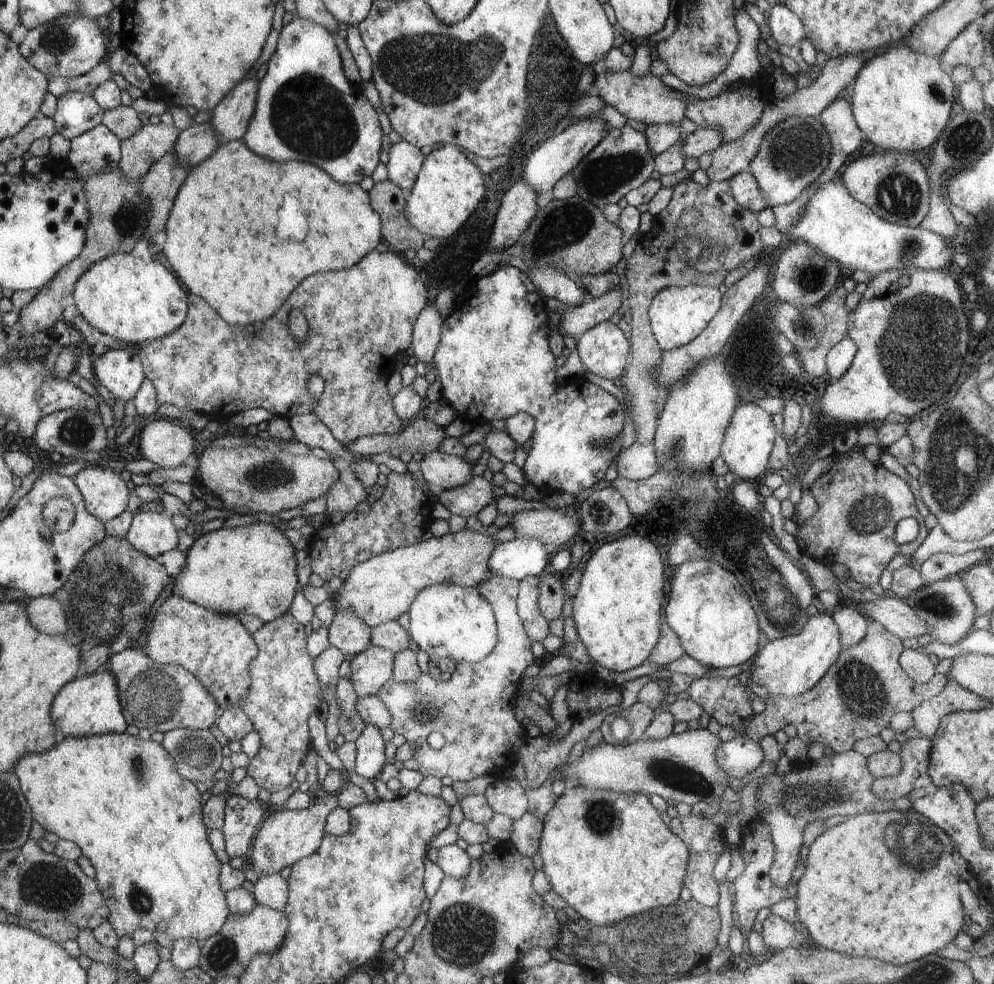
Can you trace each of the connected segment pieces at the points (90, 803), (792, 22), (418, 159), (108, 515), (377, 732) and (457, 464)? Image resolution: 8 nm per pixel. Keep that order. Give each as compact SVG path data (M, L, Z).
M127 732L118 734L86 735L78 738L72 736L61 737L48 752L42 754L26 754L18 760L14 766L22 792L29 801L33 810L33 819L48 832L54 832L60 839L74 842L81 848L82 854L90 860L95 868L95 879L98 888L105 896L108 906L108 922L118 938L123 936L132 937L132 933L138 928L150 930L150 932L164 932L172 939L194 939L202 940L210 938L221 931L222 926L229 920L230 909L228 897L221 887L220 881L220 860L208 842L208 832L202 818L202 798L200 792L194 786L195 782L186 780L180 772L176 772L176 763L169 751L160 743L149 740L140 740L138 735L130 735Z
M776 2L766 14L772 38L787 52L795 53L806 36L804 22L786 5Z
M404 140L393 144L388 154L389 160L386 164L388 180L405 193L411 191L414 183L417 182L422 163L425 162L424 154L419 148Z
M88 466L72 478L81 490L88 511L98 520L109 522L122 514L128 504L128 488L113 469Z
M368 724L355 743L357 746L355 772L364 778L375 780L388 762L384 754L385 738L381 730L378 726Z
M440 450L425 454L418 472L422 472L426 483L438 491L460 488L472 480L472 466L464 456L454 456Z

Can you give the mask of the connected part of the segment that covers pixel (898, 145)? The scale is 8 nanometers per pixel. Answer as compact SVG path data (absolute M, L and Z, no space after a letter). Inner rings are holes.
M896 44L888 50L880 50L858 71L854 79L854 92L850 98L853 116L862 132L866 133L867 140L880 146L883 150L910 152L928 148L941 138L952 112L952 104L956 98L957 87L954 85L949 73L941 67L939 57L924 56L914 52L906 44Z

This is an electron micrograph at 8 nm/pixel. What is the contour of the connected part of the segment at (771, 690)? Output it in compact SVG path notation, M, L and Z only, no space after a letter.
M821 611L818 616L811 616L802 628L802 632L768 641L758 652L755 662L750 667L750 681L765 688L770 696L782 694L794 698L809 691L829 672L842 652L841 631L830 612Z

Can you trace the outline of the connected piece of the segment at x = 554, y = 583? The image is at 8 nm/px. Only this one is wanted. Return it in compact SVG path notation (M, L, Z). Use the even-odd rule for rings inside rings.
M542 571L538 575L540 580L540 594L538 597L538 606L542 616L546 620L563 618L562 608L566 598L564 585L557 574L546 574Z

